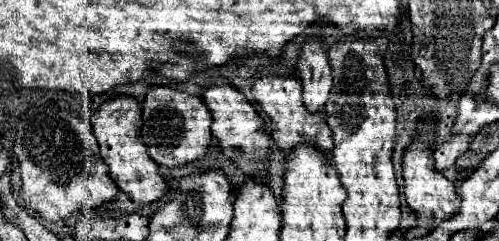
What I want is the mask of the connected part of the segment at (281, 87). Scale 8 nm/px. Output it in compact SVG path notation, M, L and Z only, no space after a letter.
M270 74L262 76L256 80L252 86L252 94L256 104L260 104L262 112L270 118L272 126L272 138L276 146L286 152L302 142L310 142L318 146L320 150L332 150L332 130L326 124L326 114L324 112L310 112L306 104L302 102L302 82L296 76L280 76L280 74Z

